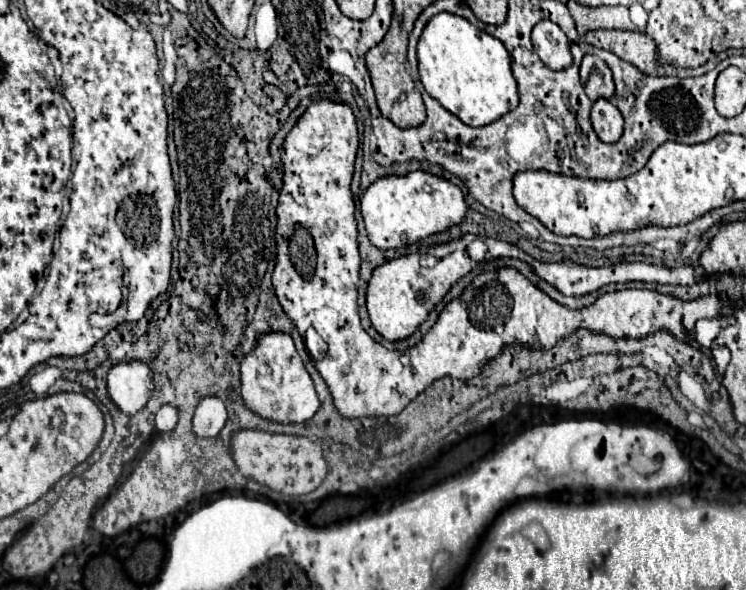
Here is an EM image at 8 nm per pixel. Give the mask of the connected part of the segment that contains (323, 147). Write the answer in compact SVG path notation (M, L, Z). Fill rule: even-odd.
M315 101L315 103L307 109L307 113L297 121L297 125L293 127L293 131L285 137L285 143L283 143L283 147L285 147L285 153L283 153L283 165L285 165L285 169L283 169L283 189L281 189L279 205L277 205L277 265L275 265L275 271L273 271L272 274L272 283L273 287L275 287L275 293L277 293L277 299L279 299L281 307L283 307L283 311L287 313L287 317L295 323L299 335L305 337L305 331L307 331L309 327L313 327L313 329L331 345L327 357L321 359L319 363L315 363L315 367L317 367L317 371L321 373L321 377L325 379L325 383L327 383L327 387L329 387L329 391L331 391L331 395L333 395L333 403L335 403L337 411L339 411L345 419L379 417L379 415L397 415L397 413L403 411L403 409L405 409L405 407L407 407L425 387L429 387L435 379L441 379L441 377L473 379L473 377L477 377L477 375L483 371L483 367L485 367L489 361L497 359L497 357L505 351L505 347L529 347L529 339L535 337L535 335L537 335L537 339L541 341L541 345L543 345L547 351L549 351L551 347L555 347L559 341L563 341L569 333L577 331L577 329L587 329L587 331L593 331L593 333L603 333L603 335L609 335L609 337L613 337L613 339L645 339L645 337L649 337L649 335L653 335L653 333L657 333L657 331L667 331L667 333L671 333L673 337L677 337L679 341L687 341L687 331L691 331L691 329L695 327L695 321L697 321L697 319L703 319L709 317L709 315L713 315L713 313L719 313L721 301L719 301L717 297L703 297L703 299L693 299L693 301L681 301L681 299L675 299L675 297L669 297L669 295L661 295L661 293L649 291L649 289L623 289L623 291L615 291L615 293L605 293L605 295L599 297L591 307L585 307L585 309L579 309L579 311L571 311L571 309L567 309L567 307L555 303L551 297L547 297L547 295L545 295L543 291L539 291L535 285L531 285L519 271L515 271L515 269L499 269L499 271L489 271L489 273L477 275L477 277L473 279L473 283L465 289L465 293L463 293L459 299L451 301L451 303L443 309L441 317L437 319L437 323L433 325L433 329L429 329L429 333L421 339L419 345L415 345L413 349L409 349L409 351L405 351L405 353L401 353L401 351L389 351L389 349L385 349L383 345L375 343L375 341L365 333L365 329L361 327L361 319L359 319L357 283L359 283L359 261L361 261L361 259L359 259L359 243L357 243L355 201L353 201L353 193L351 193L351 179L353 179L353 163L355 163L357 145L359 145L359 139L357 139L357 125L355 125L355 115L353 115L353 111L351 111L347 105L343 105L343 103L333 103L333 101ZM299 247L305 249L305 253L309 251L309 259L311 259L311 253L313 253L313 259L315 259L315 251L317 251L315 275L313 275L309 281L305 281L305 279L301 279L301 277L297 275L297 271L311 271L311 269L313 269L313 261L305 259L303 255L299 257Z

